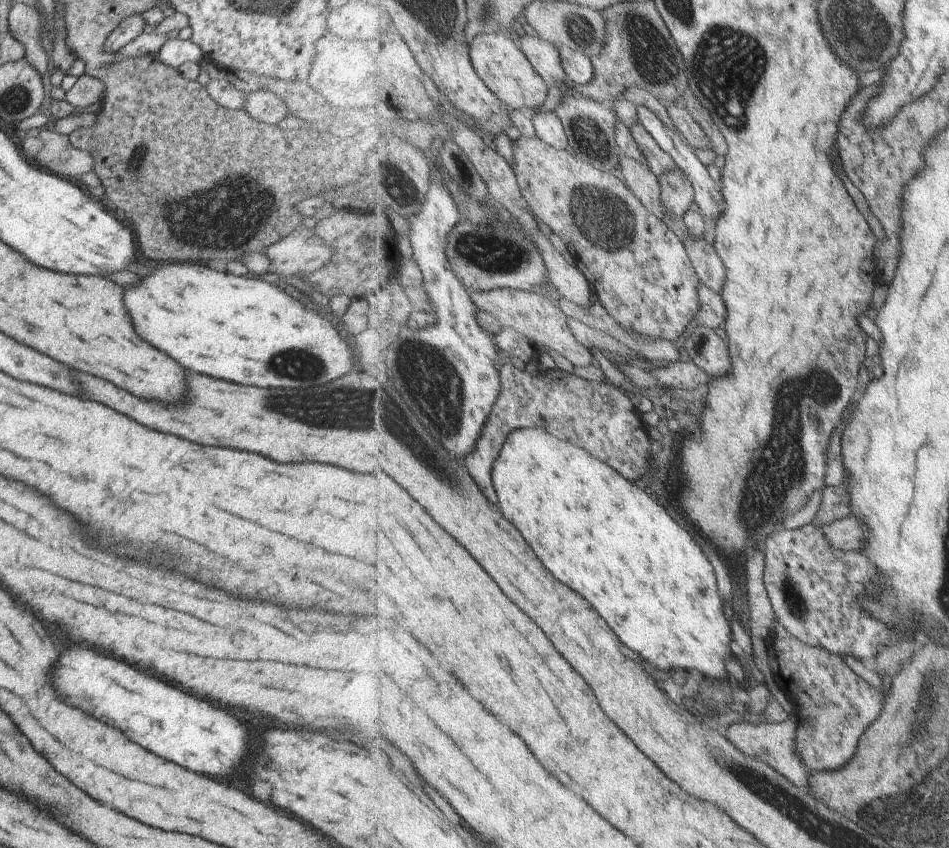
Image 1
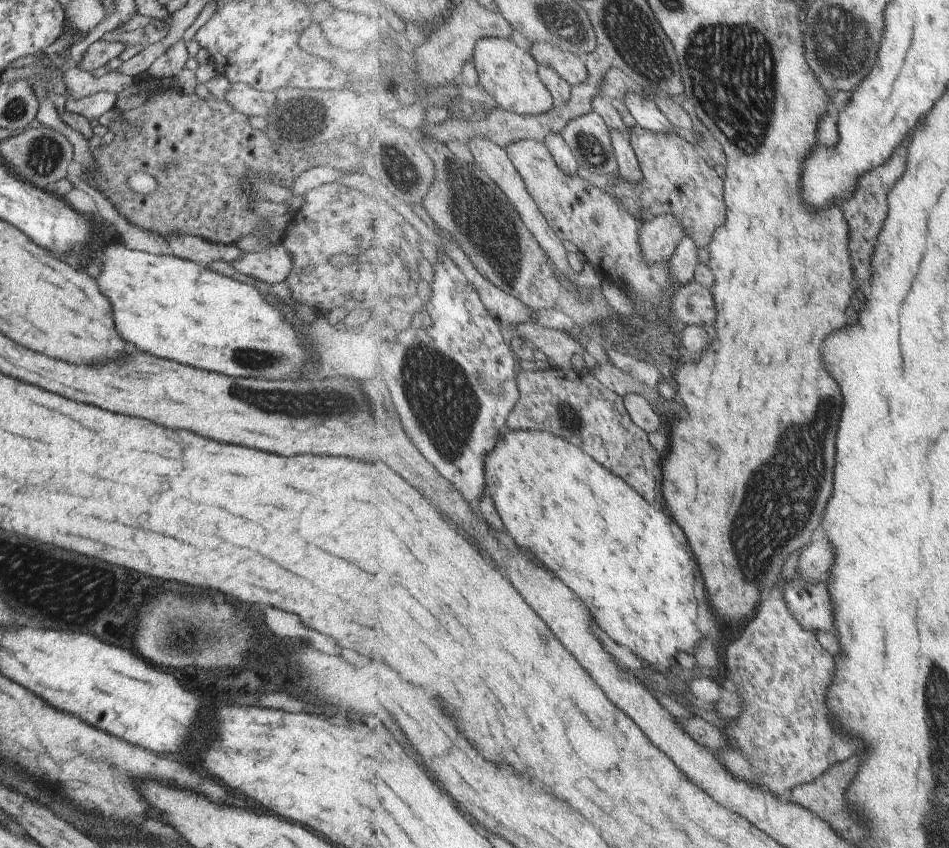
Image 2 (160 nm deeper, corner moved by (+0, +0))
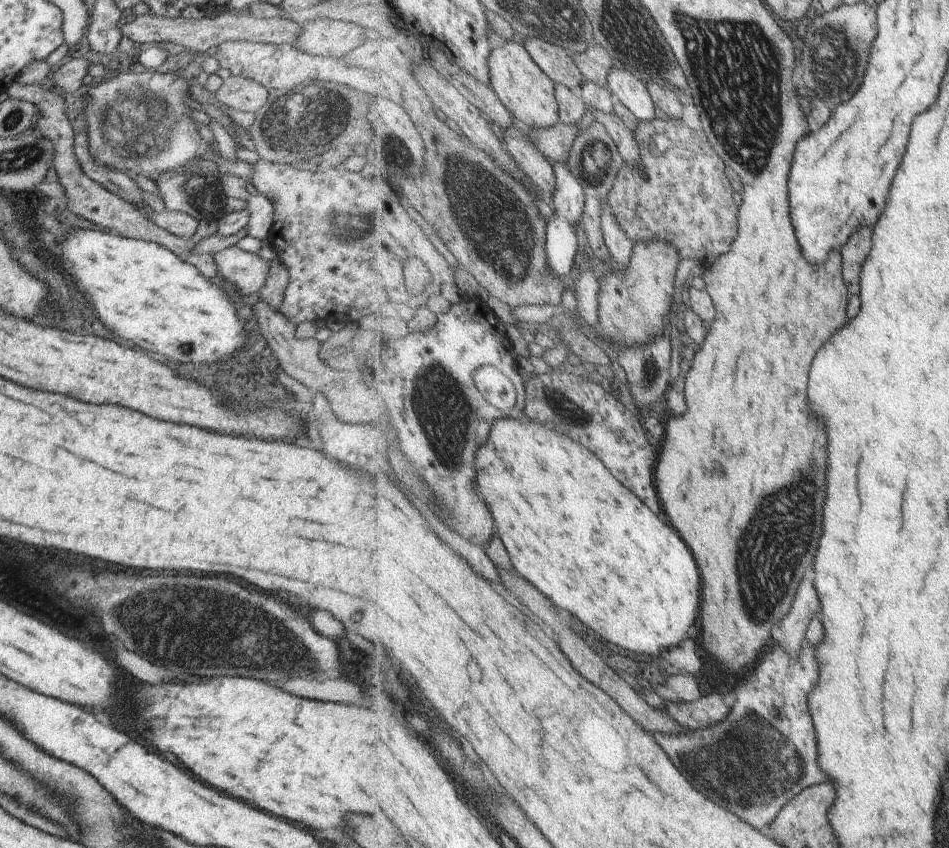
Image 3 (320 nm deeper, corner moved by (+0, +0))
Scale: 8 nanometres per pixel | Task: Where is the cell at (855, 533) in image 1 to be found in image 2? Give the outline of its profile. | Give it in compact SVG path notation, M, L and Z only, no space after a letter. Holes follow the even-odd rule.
M819 528L817 534L815 534L815 540L805 548L803 556L799 558L798 572L805 583L819 584L829 574L829 568L831 568L833 560L835 560L833 546L825 538L823 528Z

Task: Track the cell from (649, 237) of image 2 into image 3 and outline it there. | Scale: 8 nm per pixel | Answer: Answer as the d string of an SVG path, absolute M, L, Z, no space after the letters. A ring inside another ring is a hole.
M665 241L653 243L637 243L626 269L617 269L600 278L600 305L598 323L594 330L598 337L607 341L616 341L627 347L632 345L647 345L654 337L659 337L666 328L668 315L675 296L675 278L679 270L680 253L673 245Z

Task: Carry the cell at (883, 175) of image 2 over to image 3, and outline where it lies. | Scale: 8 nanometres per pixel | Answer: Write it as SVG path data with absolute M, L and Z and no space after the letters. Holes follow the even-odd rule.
M861 230L855 234L855 238L849 240L849 244L843 248L843 274L845 282L849 282L849 292L859 294L859 280L863 272L863 264L869 258L869 252L873 248L873 230Z

